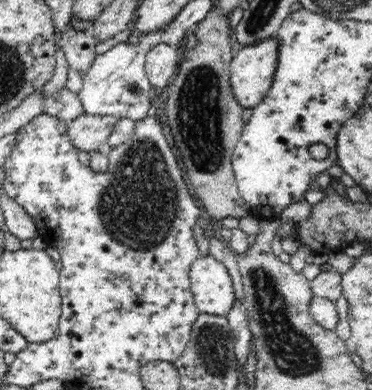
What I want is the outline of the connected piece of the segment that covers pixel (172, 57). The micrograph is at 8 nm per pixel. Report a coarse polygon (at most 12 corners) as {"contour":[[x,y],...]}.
{"contour":[[160,41],[146,54],[150,85],[163,91],[176,78],[180,47]]}

